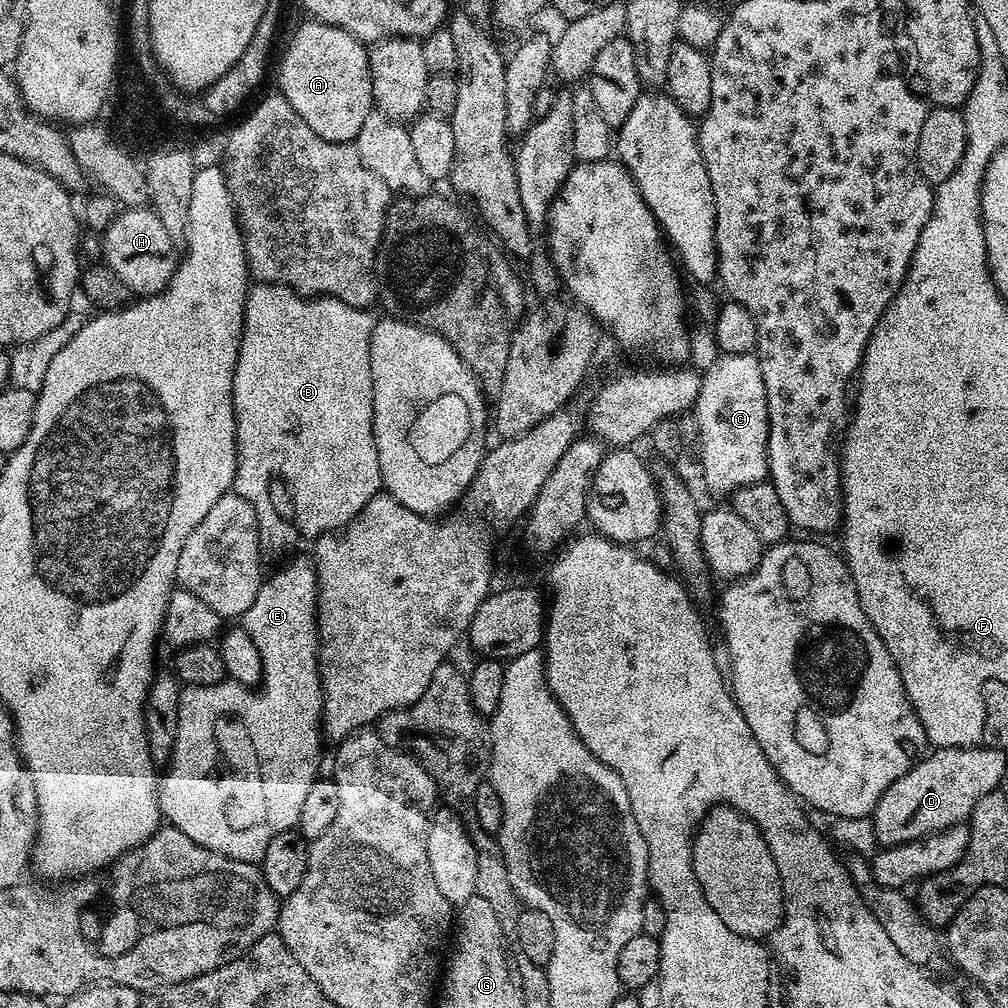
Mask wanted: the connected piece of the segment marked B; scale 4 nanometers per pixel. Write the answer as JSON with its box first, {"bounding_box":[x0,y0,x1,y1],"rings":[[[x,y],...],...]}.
{"bounding_box":[231,283,382,538],"rings":[[[253,283],[248,290],[246,310],[244,311],[244,333],[240,339],[240,353],[234,370],[232,387],[232,405],[236,419],[236,473],[232,479],[231,491],[237,492],[246,502],[259,503],[275,476],[284,480],[294,502],[294,524],[299,535],[319,538],[325,534],[335,533],[344,528],[378,495],[382,488],[378,450],[374,446],[372,429],[372,371],[370,370],[370,342],[376,320],[371,311],[355,308],[332,296],[301,296],[300,293],[287,288],[285,284]]]}

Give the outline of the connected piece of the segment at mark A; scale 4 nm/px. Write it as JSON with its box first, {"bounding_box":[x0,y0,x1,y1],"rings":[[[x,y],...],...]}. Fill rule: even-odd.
{"bounding_box":[279,19,374,144],"rings":[[[305,19],[287,44],[282,49],[284,57],[280,60],[279,95],[294,106],[298,118],[318,134],[318,138],[326,138],[326,142],[347,144],[355,141],[358,130],[362,130],[362,122],[374,111],[372,98],[372,75],[368,69],[369,49],[361,41],[348,33],[345,28],[330,26],[320,20]]]}

